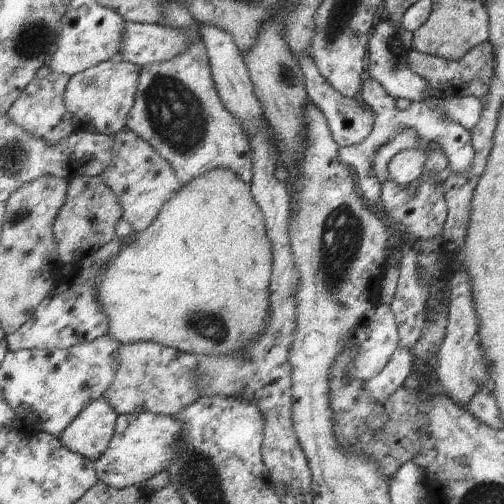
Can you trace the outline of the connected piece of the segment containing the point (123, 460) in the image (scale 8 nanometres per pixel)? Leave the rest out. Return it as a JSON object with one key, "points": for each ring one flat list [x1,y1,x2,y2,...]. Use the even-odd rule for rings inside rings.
{"points":[[149,412,120,415,109,448,93,462,99,481,120,490,148,482,171,466,175,458,175,440,182,431,183,426,173,415,159,416]]}

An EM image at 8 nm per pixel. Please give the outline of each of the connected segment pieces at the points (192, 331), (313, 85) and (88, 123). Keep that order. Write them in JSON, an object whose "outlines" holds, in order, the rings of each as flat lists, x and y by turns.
{"outlines":[[[213,168,210,172,189,180,181,190,169,200,164,206,155,222,143,230,134,231,129,237,125,237,127,244,123,250,105,264,105,272,97,286,97,300,101,302,107,318,109,318,109,336,115,338,119,343,154,341,193,355,201,356,207,354,231,354,237,350,245,350,255,342,269,322,269,302,267,302,267,286,269,285,269,274,271,273,271,250,265,236,263,220,259,208,253,203,251,188,241,178,229,170,229,168]],[[301,54,301,56,295,56,294,58,299,70,301,70,306,96,325,116,328,130,331,132,335,145,337,147,355,146,355,144,359,144,361,140,364,140,374,125,374,114,369,110,364,111,355,99,347,99,332,90,329,84,319,76,313,60,307,54]],[[114,58,71,77,66,90,66,106,77,119,79,128,107,136,126,128,138,95,140,73,141,67]]]}

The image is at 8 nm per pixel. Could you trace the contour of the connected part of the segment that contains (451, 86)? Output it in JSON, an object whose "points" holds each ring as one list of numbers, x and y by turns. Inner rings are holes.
{"points":[[488,41,473,46,471,50,455,61,447,61,432,55,420,54,412,49,406,52,406,60,409,70,419,76,419,78,423,78,428,91,438,98,473,96,479,99,483,97,483,94,487,94,489,82,493,78,494,55,491,44]]}

